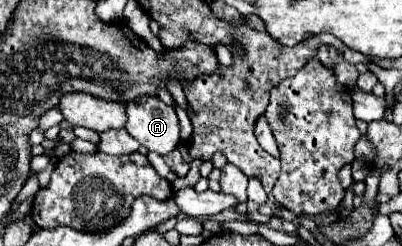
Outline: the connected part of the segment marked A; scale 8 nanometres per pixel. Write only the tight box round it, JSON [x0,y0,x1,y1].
[126,96,178,156]

